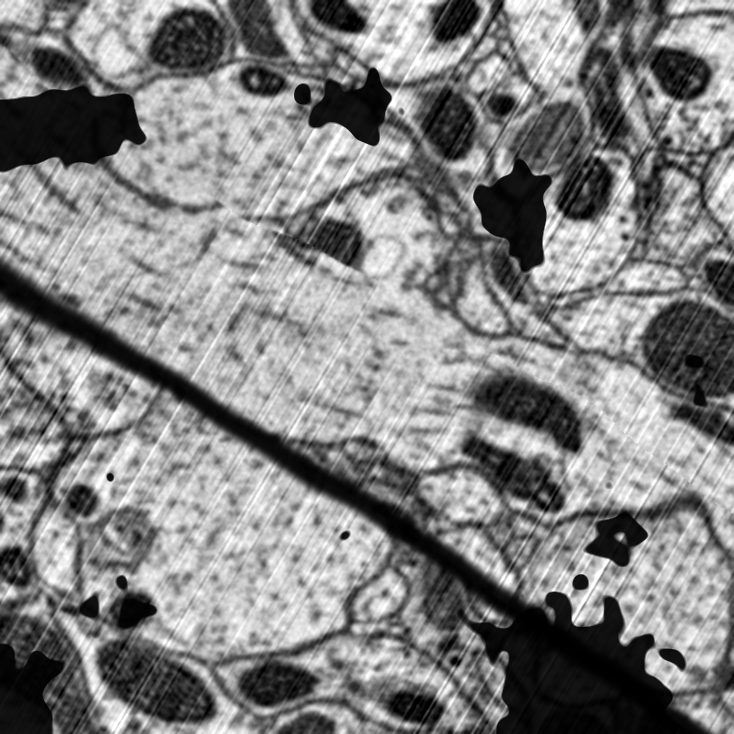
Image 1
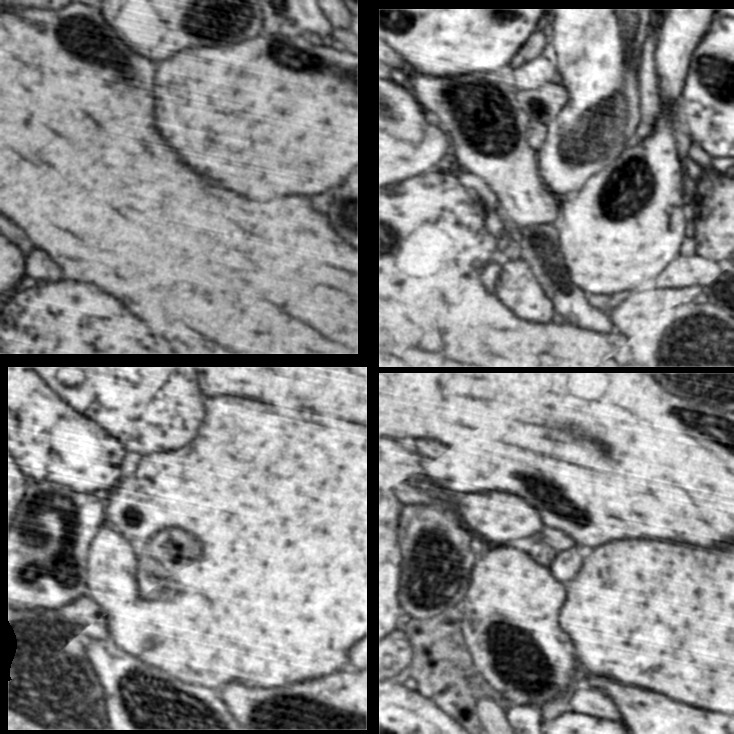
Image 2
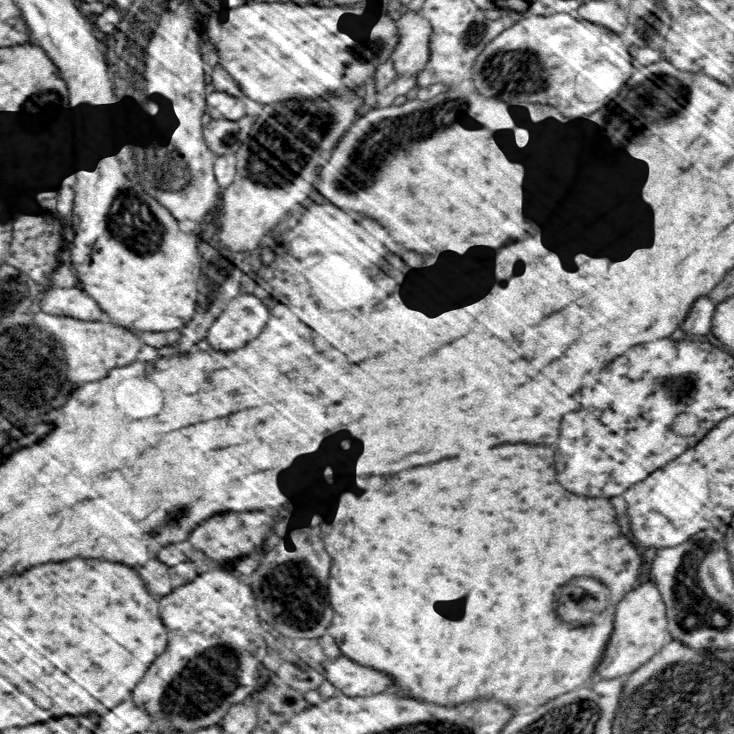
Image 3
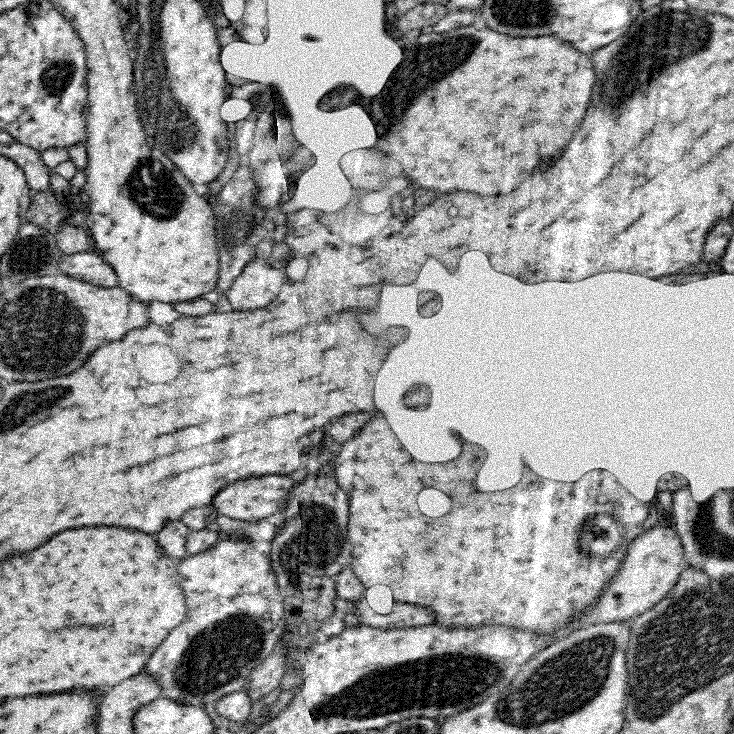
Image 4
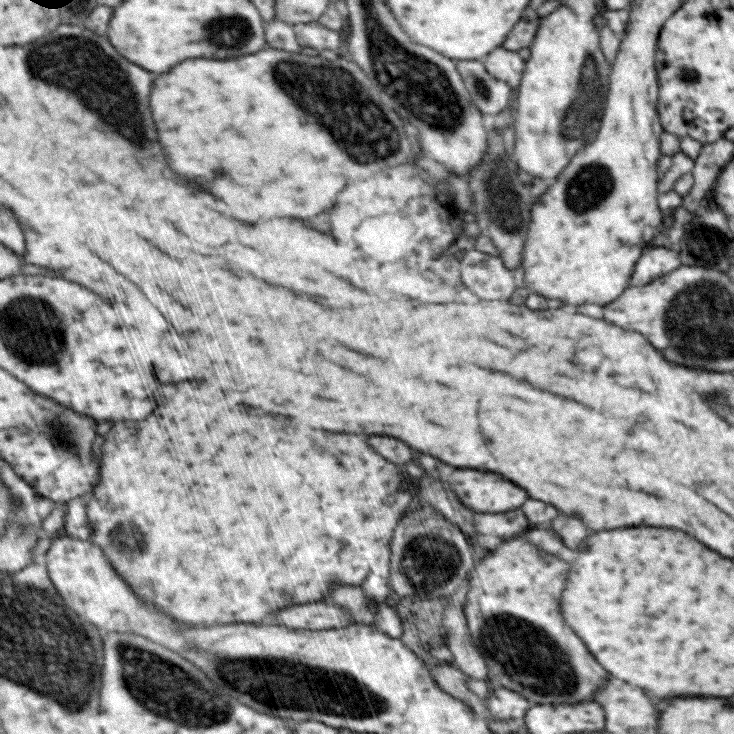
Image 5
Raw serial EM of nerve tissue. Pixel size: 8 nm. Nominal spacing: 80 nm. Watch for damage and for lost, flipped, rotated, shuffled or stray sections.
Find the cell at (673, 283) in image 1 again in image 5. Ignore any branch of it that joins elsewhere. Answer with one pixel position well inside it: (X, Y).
(655, 262)

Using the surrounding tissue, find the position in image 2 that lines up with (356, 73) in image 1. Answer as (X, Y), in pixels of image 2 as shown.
(397, 72)

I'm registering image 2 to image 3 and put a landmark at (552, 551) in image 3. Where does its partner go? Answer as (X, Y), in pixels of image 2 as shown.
(204, 501)

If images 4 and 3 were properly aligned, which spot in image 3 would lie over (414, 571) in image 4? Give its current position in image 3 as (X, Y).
(396, 635)

